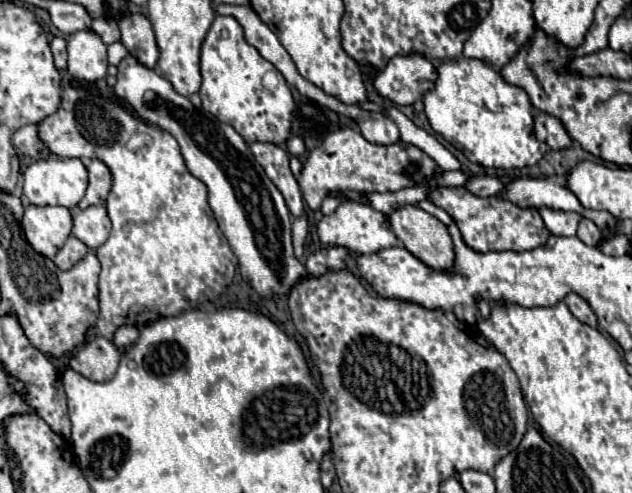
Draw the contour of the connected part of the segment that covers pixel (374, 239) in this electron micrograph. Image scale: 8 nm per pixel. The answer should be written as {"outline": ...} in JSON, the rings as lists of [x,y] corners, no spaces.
{"outline":[[[355,201],[339,203],[339,207],[331,215],[319,221],[317,233],[325,245],[341,245],[355,253],[377,253],[381,249],[389,249],[399,243],[399,239],[391,231],[389,219],[383,213],[375,211],[371,205],[361,205]]]}

